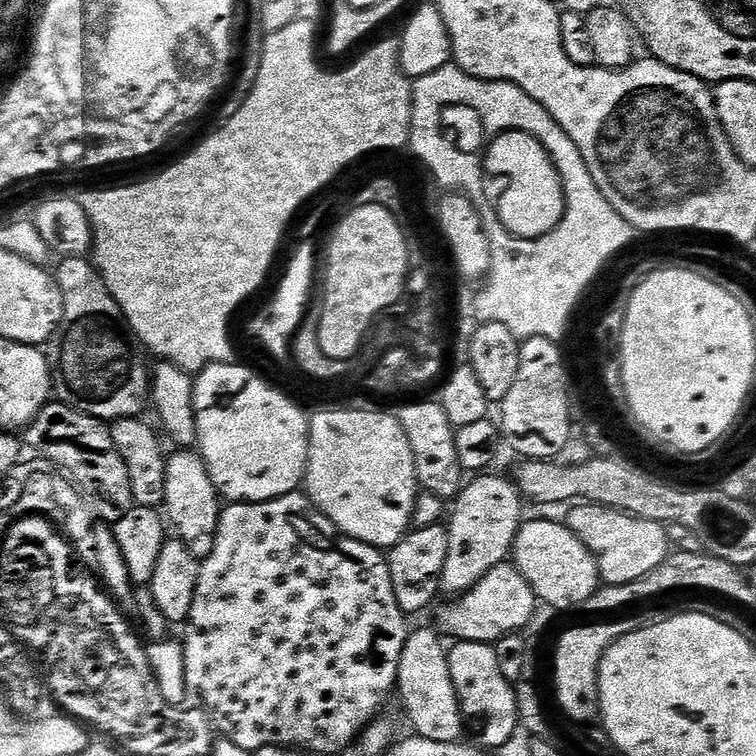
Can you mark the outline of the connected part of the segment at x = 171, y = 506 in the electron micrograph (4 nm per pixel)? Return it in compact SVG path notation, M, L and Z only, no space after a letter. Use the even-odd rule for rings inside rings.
M176 450L164 461L164 495L163 511L167 523L175 535L184 543L186 550L194 554L197 560L204 559L214 550L214 538L222 511L222 497L217 492L210 478L204 457L196 450Z

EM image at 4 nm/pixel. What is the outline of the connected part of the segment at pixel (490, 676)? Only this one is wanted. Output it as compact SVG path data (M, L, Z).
M462 640L448 648L450 678L465 721L480 735L485 749L504 748L521 727L513 681L505 678L498 667L498 654L492 644Z

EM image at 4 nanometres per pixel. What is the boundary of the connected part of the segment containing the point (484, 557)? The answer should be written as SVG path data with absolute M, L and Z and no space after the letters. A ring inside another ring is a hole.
M492 474L473 475L461 487L460 495L451 505L450 515L446 520L446 566L442 566L440 575L440 587L443 595L446 594L445 597L455 598L461 592L469 592L483 576L494 570L494 566L505 563L509 559L512 543L520 529L520 491L509 477L507 480L504 476L488 475Z

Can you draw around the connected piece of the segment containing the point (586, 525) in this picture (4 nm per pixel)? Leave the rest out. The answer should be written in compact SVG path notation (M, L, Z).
M576 502L568 510L567 526L596 556L600 578L605 585L634 582L650 574L650 570L670 554L668 530L661 521L631 516L629 512L608 508L605 504Z

